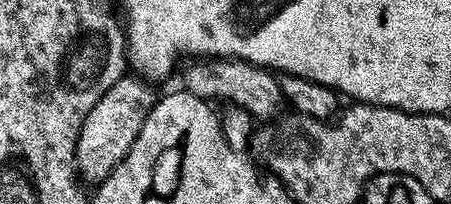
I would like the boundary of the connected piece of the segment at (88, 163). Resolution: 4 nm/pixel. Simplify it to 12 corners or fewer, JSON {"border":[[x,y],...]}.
{"border":[[127,73],[84,117],[74,167],[102,183],[124,161],[155,102]]}

